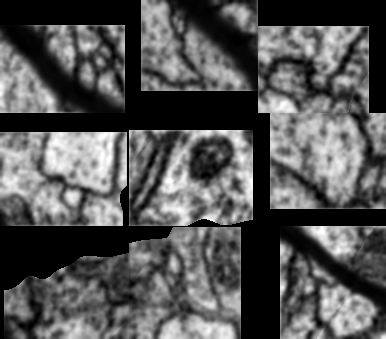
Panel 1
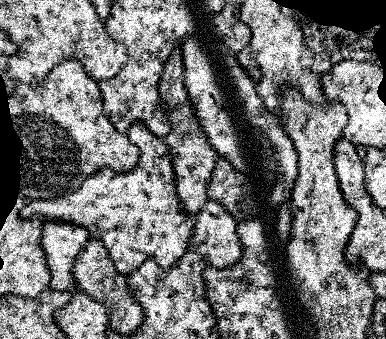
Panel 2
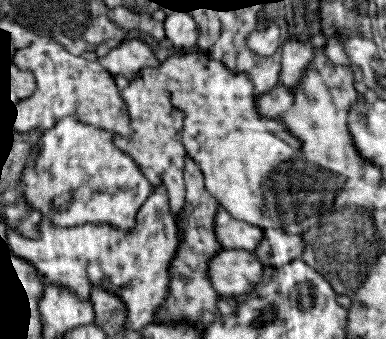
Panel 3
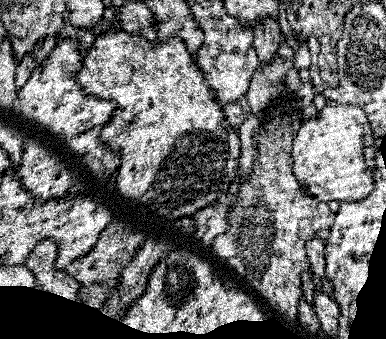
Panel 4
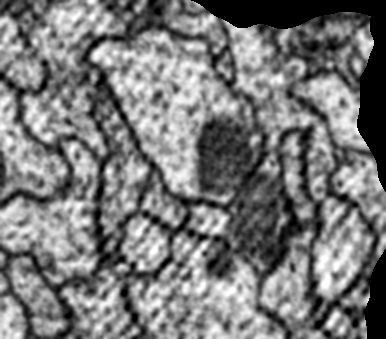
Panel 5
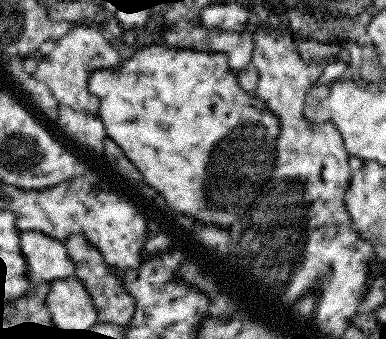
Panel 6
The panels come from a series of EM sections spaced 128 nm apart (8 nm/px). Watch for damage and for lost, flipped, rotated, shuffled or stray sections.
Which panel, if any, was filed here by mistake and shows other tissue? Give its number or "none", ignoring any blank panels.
none

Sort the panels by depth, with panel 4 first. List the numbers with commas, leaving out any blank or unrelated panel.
4, 1, 3, 6, 5, 2

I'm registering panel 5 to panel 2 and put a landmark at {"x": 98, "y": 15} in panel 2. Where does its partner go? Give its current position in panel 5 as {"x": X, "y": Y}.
{"x": 22, "y": 15}

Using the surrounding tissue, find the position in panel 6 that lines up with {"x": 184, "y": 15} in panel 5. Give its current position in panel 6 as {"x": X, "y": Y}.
{"x": 196, "y": 26}

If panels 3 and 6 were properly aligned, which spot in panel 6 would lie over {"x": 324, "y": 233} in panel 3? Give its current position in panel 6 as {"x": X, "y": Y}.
{"x": 244, "y": 229}

